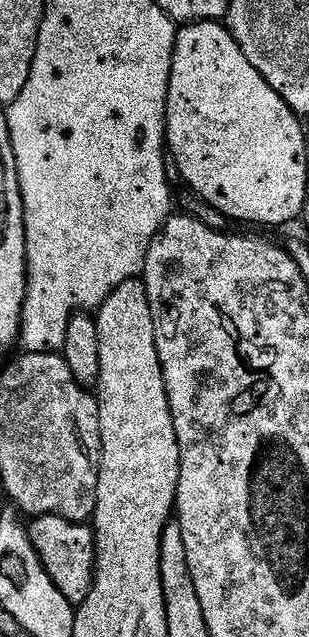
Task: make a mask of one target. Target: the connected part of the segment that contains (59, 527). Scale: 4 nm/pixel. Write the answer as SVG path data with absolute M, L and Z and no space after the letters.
M37 516L26 525L33 550L41 558L49 578L65 594L72 606L78 606L89 598L89 590L95 584L95 533L87 524L75 524L60 516Z

